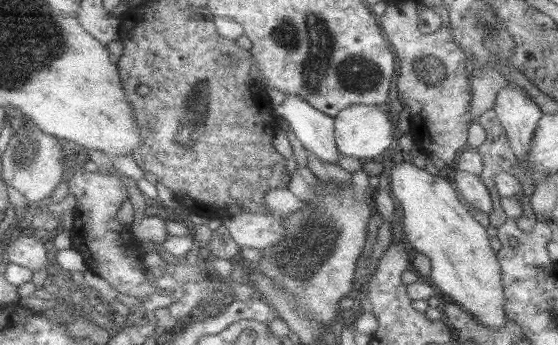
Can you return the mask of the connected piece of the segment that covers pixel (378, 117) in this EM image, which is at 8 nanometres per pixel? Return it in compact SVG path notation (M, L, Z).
M353 105L343 109L336 115L336 142L343 154L359 158L362 162L377 160L381 155L387 155L391 145L395 145L399 133L396 125L391 123L389 115L375 105Z

